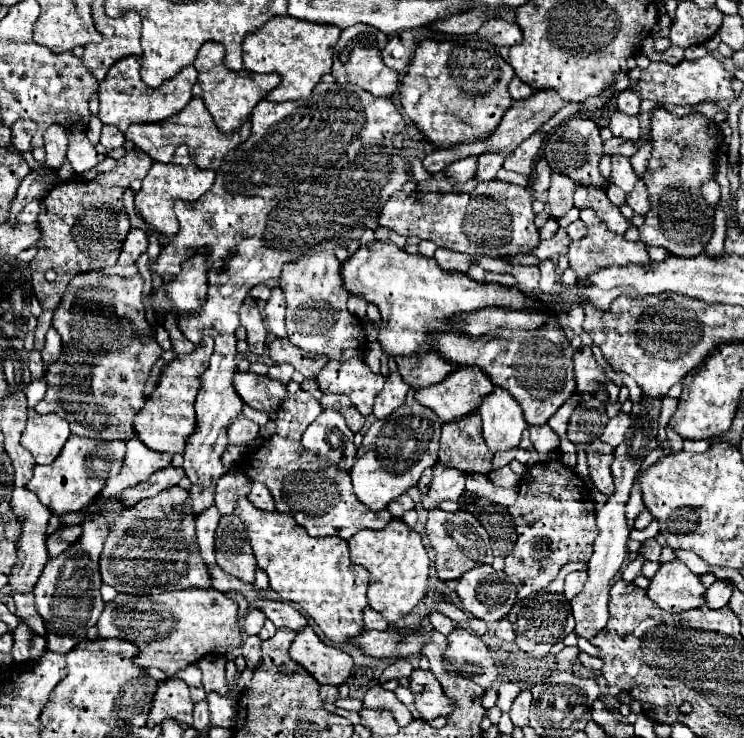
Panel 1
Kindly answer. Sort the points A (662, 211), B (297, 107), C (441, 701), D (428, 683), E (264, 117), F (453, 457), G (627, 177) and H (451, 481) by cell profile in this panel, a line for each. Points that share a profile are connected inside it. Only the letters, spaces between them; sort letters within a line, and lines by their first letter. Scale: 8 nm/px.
A
B E
C D
F
G
H

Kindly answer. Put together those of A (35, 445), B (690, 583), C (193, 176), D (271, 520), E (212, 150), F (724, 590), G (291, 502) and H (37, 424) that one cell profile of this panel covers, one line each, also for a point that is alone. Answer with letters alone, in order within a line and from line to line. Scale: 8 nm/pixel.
A H
B
C
D
E
F
G

